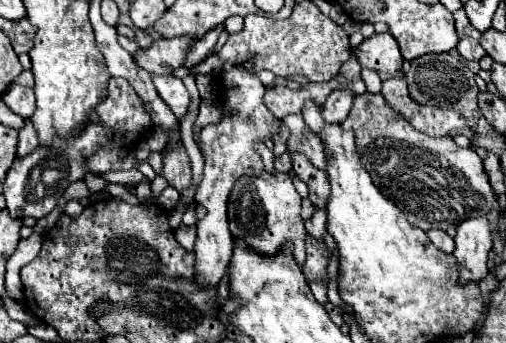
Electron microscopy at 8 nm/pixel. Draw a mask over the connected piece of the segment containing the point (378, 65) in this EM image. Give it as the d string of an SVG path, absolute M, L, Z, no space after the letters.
M375 32L371 38L365 38L357 46L355 56L361 68L369 68L375 72L397 72L401 70L401 64L403 64L399 46L389 32L387 34Z

